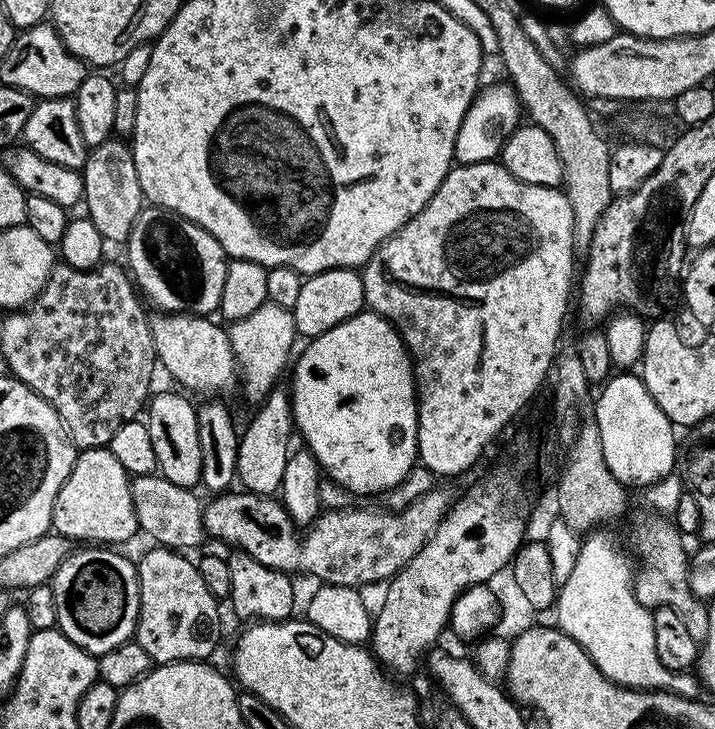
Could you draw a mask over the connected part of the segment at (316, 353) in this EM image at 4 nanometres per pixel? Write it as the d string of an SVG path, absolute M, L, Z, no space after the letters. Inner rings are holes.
M365 310L359 312L354 318L334 326L334 330L326 330L326 334L311 337L305 344L308 345L305 346L304 353L301 356L299 353L295 357L294 367L291 369L291 372L293 372L290 393L295 431L299 435L300 432L304 435L304 440L308 443L305 444L307 451L311 452L312 456L319 462L321 469L333 481L352 493L374 492L374 494L381 494L398 487L418 464L418 453L416 450L416 378L412 357L408 355L408 350L404 346L404 339L393 328L392 323L384 319L384 317L377 316L371 310Z

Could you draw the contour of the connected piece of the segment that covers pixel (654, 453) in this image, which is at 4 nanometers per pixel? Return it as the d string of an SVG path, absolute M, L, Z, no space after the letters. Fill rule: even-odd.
M636 374L613 375L599 389L601 392L596 400L594 419L598 426L598 434L602 434L602 454L606 458L606 466L610 466L610 474L614 474L614 478L618 478L620 484L631 486L633 489L634 487L643 489L645 486L651 486L673 475L672 467L675 464L677 467L678 464L678 456L676 460L677 429L672 421L666 418L666 414L662 414L658 402L654 402L650 390L646 390L643 379L639 375L632 375Z

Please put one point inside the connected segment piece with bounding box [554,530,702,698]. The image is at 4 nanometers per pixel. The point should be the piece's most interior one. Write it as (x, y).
(596, 605)

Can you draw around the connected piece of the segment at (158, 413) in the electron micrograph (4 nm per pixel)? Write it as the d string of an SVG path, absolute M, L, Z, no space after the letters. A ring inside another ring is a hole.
M160 392L146 405L146 423L150 430L150 443L154 445L154 458L159 475L165 476L174 486L195 489L202 474L202 446L198 442L197 405L187 400L187 395Z

